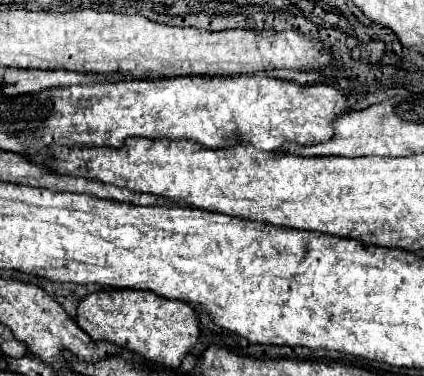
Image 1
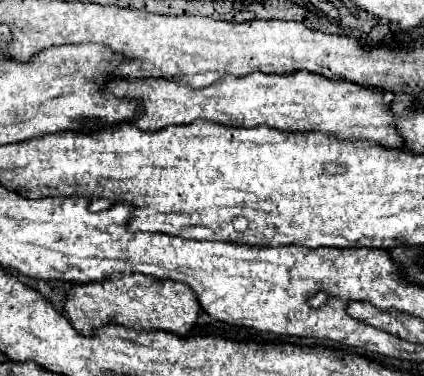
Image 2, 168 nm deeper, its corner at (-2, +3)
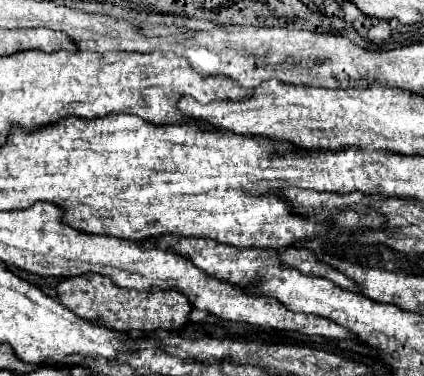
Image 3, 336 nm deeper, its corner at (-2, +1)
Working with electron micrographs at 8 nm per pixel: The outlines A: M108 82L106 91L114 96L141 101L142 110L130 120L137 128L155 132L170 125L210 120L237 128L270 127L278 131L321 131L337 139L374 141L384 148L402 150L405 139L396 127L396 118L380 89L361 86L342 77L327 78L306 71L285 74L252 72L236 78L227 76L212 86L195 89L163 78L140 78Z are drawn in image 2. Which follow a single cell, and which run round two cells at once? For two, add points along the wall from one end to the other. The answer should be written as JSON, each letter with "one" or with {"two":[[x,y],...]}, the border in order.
{"A":"one"}

